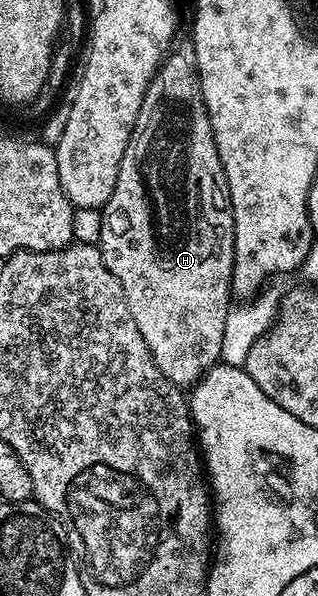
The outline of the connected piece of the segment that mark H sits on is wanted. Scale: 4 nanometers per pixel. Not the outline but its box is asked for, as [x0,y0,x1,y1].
[97,46,235,389]

